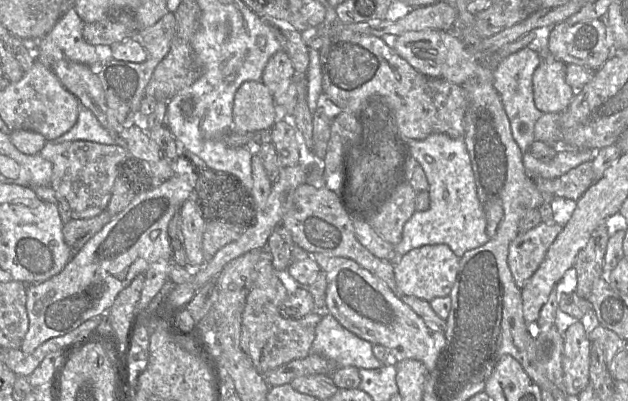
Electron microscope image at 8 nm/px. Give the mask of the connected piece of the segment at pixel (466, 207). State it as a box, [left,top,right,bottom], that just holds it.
[394,133,488,258]

